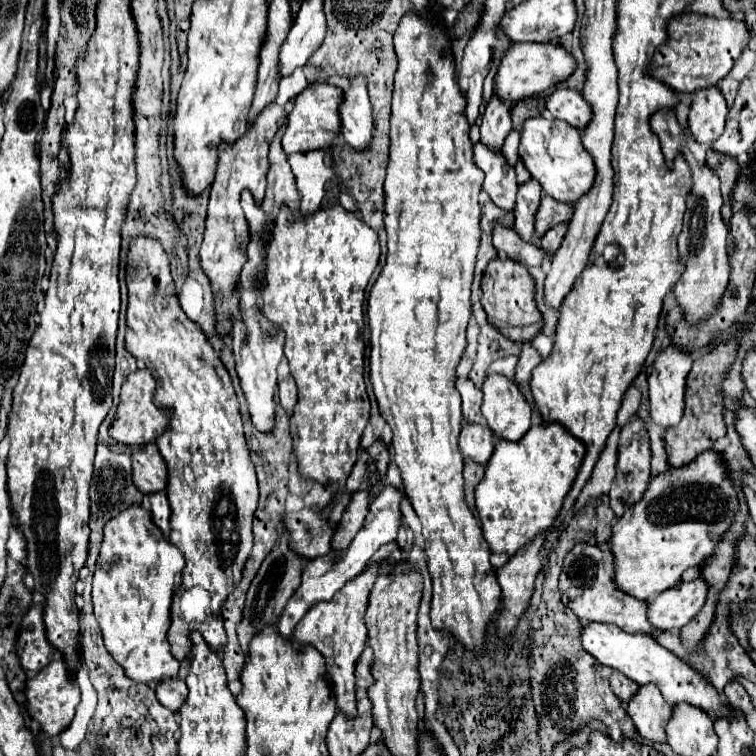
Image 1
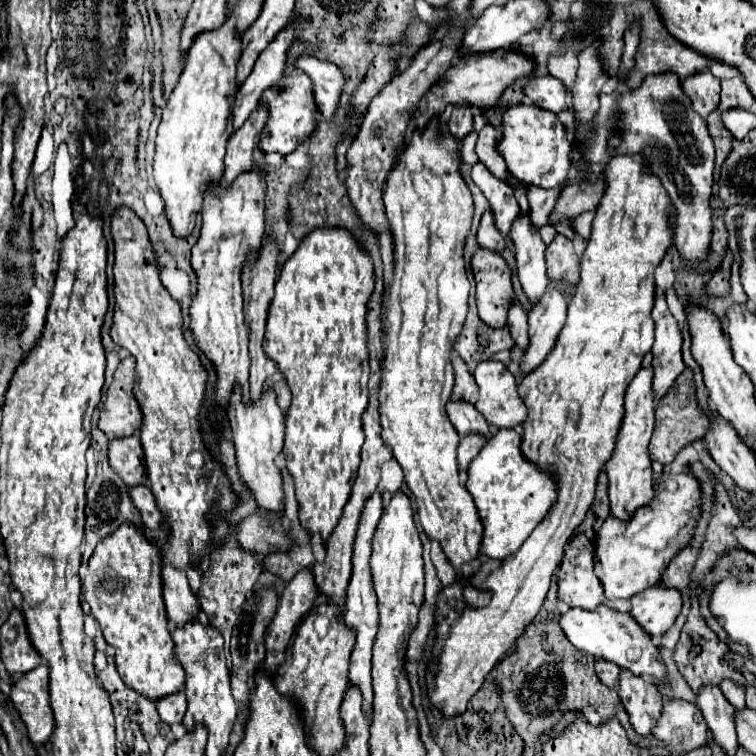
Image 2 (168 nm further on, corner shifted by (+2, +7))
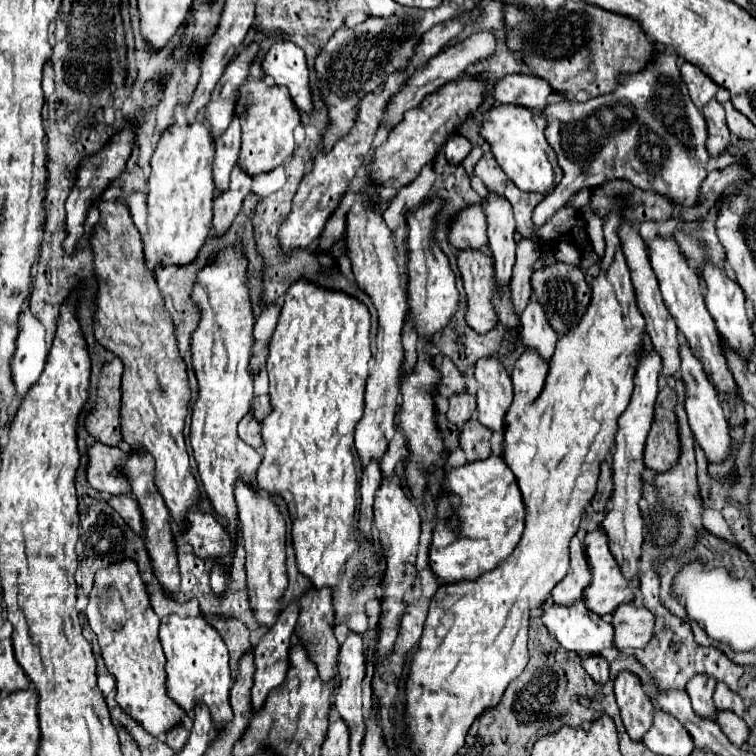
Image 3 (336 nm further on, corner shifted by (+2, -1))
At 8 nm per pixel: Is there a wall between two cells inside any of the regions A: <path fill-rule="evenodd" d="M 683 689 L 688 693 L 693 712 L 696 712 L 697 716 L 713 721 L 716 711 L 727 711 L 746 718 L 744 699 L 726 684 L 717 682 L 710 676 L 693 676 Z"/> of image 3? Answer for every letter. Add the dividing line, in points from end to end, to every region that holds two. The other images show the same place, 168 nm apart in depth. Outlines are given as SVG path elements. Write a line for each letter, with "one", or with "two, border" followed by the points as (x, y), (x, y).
A: two, border (717, 682), (712, 692), (713, 704), (717, 710)

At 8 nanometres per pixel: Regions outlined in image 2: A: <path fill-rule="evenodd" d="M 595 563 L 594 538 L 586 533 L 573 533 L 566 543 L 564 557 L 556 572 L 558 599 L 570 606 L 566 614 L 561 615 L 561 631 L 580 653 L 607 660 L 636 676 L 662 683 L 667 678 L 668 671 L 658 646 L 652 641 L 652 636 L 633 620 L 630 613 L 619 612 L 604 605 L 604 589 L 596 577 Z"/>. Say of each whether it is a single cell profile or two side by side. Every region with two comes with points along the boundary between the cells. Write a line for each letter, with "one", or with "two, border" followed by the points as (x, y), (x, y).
A: two, border (603, 605), (592, 609), (570, 607)

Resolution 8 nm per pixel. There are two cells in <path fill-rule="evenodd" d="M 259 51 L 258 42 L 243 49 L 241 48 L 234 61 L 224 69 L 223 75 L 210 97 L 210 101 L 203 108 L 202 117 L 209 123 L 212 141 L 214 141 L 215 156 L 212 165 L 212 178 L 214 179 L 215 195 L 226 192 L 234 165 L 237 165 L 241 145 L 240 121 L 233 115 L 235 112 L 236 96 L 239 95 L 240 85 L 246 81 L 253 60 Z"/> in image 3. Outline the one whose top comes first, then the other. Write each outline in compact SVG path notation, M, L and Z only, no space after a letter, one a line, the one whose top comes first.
M258 42L243 49L241 48L234 61L224 69L223 75L203 108L202 117L209 123L212 141L224 134L232 123L235 112L236 96L239 95L240 85L246 81L253 60L259 51Z
M237 117L222 136L214 141L215 156L212 165L215 195L226 192L234 165L237 165L241 145L241 126Z

